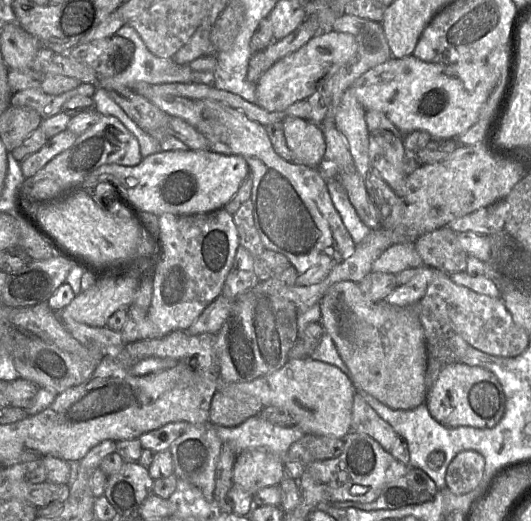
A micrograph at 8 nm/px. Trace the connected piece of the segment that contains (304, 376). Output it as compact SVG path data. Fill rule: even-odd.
M309 357L288 360L281 369L250 382L224 384L220 379L220 387L224 385L234 385L238 391L255 396L261 401L263 407L275 406L287 411L294 418L295 425L304 433L343 439L350 432L355 394L354 384L341 369L334 365L313 360Z

